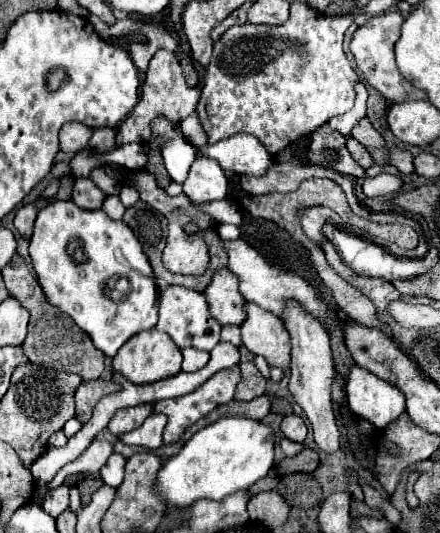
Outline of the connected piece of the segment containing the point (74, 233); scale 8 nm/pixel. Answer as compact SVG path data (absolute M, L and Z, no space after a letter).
M54 200L38 212L28 250L48 302L66 312L106 356L112 358L134 334L156 326L154 272L124 222L110 220L102 210L82 210L72 200Z

